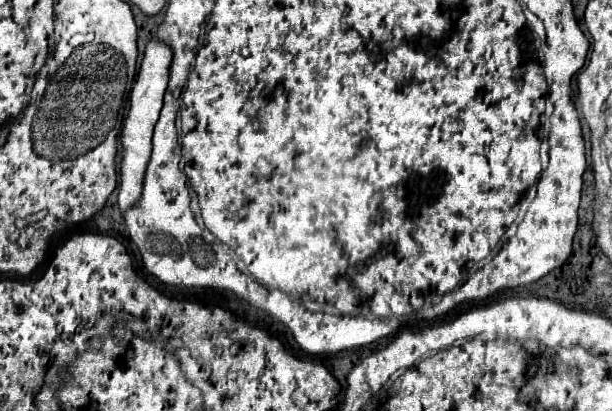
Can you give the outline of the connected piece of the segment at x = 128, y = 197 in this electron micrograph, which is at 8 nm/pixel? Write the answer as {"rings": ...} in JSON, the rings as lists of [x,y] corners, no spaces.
{"rings":[[[151,39],[143,63],[137,73],[137,81],[131,89],[131,107],[121,131],[121,147],[123,147],[123,157],[121,157],[121,169],[119,169],[119,209],[125,211],[137,197],[141,195],[141,181],[151,157],[151,137],[153,137],[153,127],[159,119],[159,111],[163,107],[163,93],[167,89],[167,77],[169,77],[169,61],[173,53],[167,45],[161,45],[159,41]]]}

